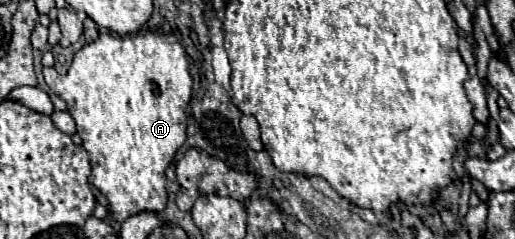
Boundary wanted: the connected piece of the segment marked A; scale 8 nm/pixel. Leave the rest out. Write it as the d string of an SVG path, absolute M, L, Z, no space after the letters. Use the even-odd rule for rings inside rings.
M147 31L145 35L123 37L115 33L101 33L97 41L85 45L73 57L73 63L65 77L61 75L61 79L57 79L59 73L54 67L44 67L43 75L53 93L67 103L67 109L77 123L77 135L83 139L83 149L89 153L91 161L89 184L99 189L103 195L95 197L97 203L107 207L109 217L113 217L119 223L143 211L161 213L167 205L165 169L171 165L177 149L185 141L187 107L193 85L181 39L175 33L155 35L151 31Z

